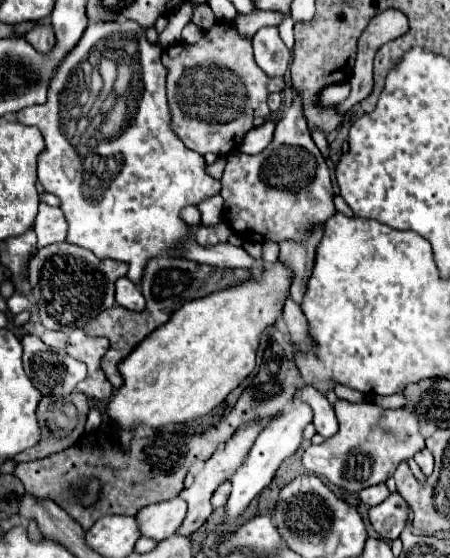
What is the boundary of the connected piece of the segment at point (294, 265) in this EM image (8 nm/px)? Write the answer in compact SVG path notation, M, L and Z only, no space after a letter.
M321 226L315 228L313 236L305 242L305 244L297 244L297 242L283 242L279 244L281 252L279 252L279 262L285 264L291 272L291 288L289 288L289 296L301 304L305 290L307 290L307 280L311 276L313 264L315 264L315 246L321 240Z

